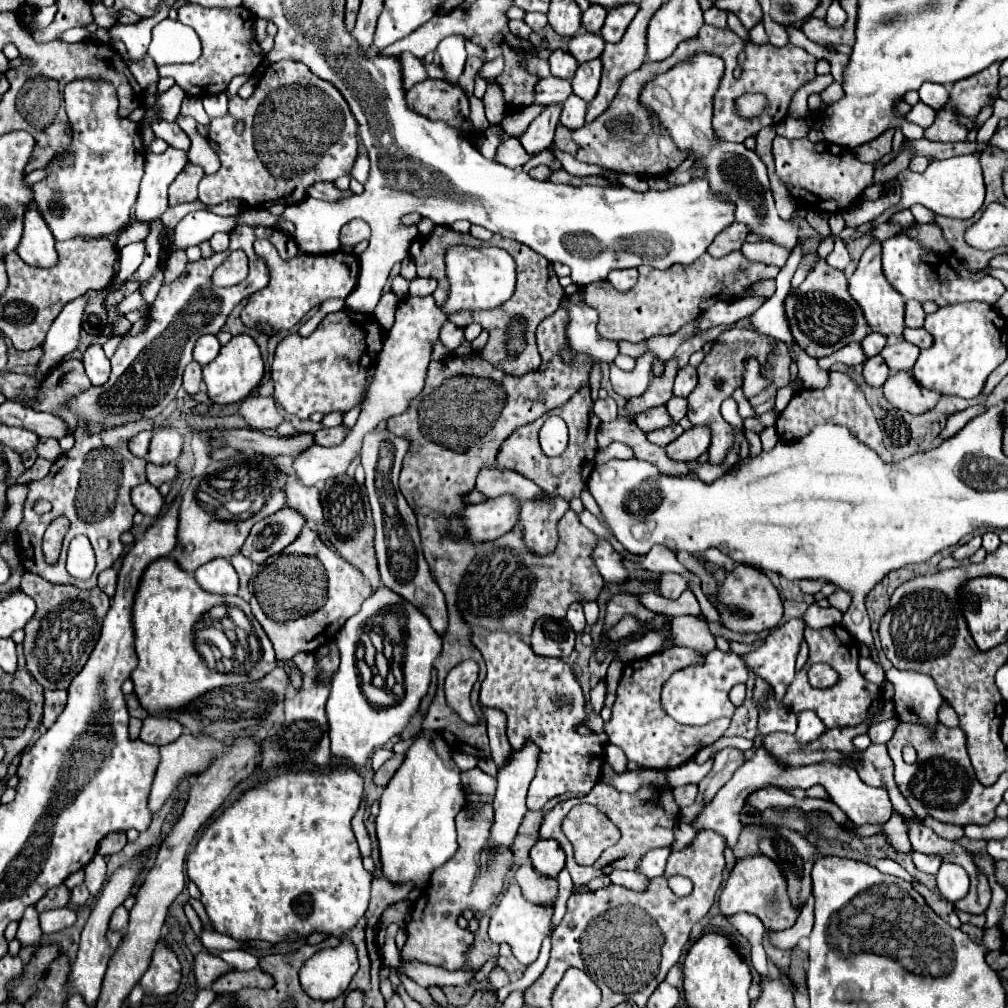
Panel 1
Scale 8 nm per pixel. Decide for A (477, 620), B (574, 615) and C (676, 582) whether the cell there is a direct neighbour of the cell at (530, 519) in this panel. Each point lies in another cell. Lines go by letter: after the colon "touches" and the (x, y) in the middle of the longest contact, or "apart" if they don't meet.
A: touches (556, 543)
B: apart
C: apart

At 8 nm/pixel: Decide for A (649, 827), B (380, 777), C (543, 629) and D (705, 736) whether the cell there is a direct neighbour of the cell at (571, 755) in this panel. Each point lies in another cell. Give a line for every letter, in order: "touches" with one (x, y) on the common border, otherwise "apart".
A: touches (589, 792)
B: apart
C: touches (544, 655)
D: touches (607, 737)

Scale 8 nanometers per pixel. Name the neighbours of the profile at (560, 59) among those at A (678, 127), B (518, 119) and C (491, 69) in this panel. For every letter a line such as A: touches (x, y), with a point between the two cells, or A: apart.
A: apart
B: apart
C: apart

